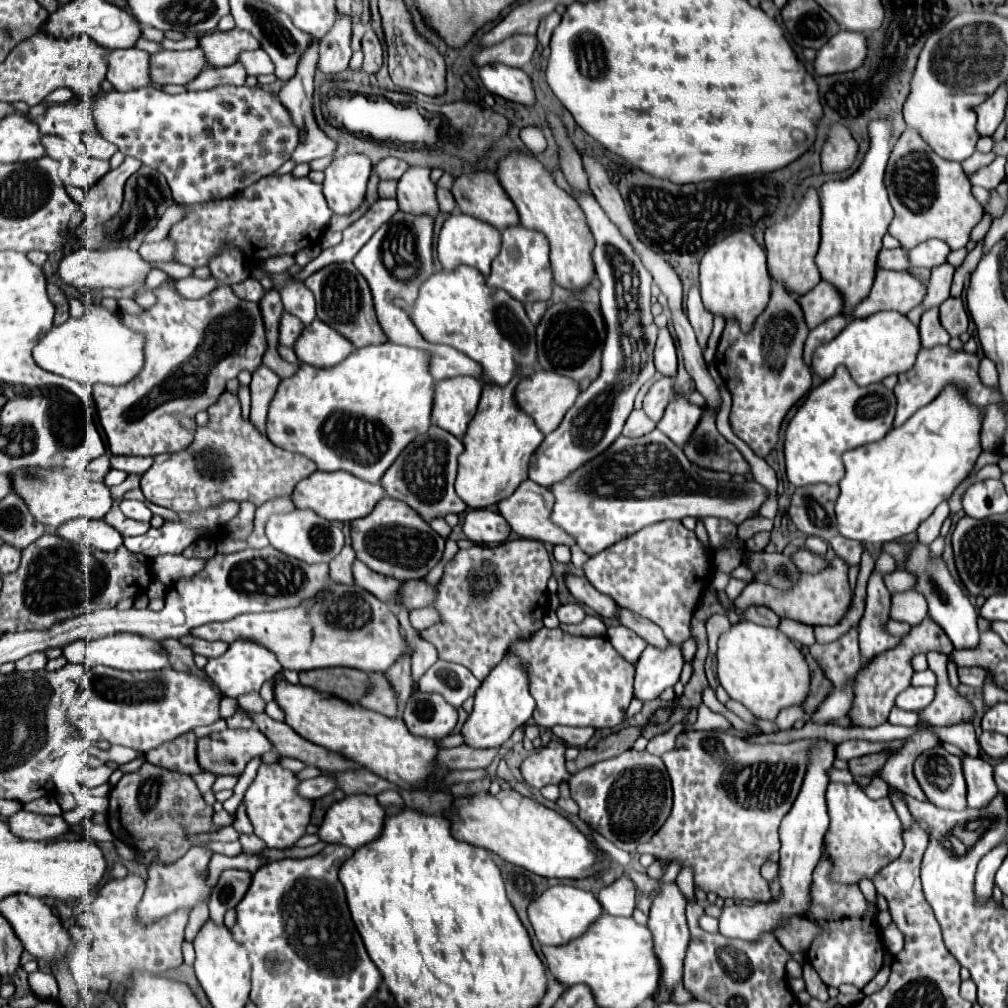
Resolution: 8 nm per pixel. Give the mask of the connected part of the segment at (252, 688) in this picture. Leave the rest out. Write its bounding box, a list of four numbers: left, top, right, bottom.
[204,640,282,696]

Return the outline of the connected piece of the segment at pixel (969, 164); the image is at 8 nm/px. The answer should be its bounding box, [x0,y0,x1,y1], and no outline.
[962,152,996,176]

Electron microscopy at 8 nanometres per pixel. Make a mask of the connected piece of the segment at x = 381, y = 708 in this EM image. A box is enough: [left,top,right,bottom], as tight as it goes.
[360,674,398,716]

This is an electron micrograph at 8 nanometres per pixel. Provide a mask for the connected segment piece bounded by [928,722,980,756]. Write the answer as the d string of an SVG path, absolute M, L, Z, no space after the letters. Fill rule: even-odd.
M958 722L954 726L944 726L944 728L928 728L932 734L936 734L942 742L956 744L960 750L964 750L970 756L978 756L980 746L974 734L974 726L968 722Z

